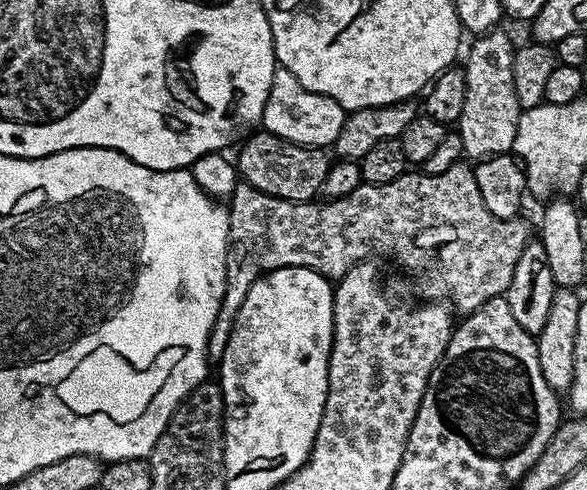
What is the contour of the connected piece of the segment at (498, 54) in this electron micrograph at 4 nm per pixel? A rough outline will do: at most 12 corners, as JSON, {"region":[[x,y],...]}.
{"region":[[502,28],[466,54],[456,133],[467,159],[514,149],[523,108]]}

